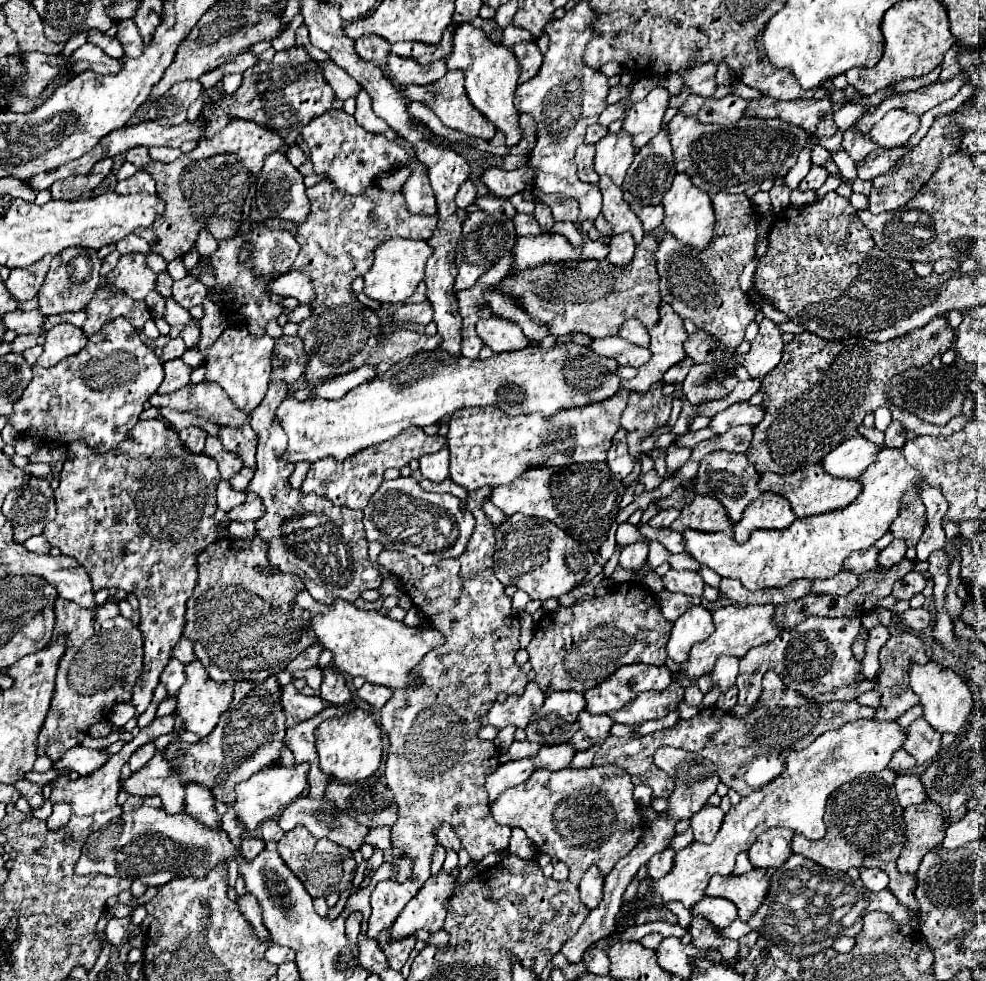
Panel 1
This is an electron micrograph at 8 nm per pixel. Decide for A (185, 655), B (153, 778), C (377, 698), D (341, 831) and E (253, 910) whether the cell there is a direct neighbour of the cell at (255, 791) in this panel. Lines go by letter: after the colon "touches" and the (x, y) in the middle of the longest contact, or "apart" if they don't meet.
A: apart
B: touches (243, 781)
C: apart
D: touches (288, 805)
E: apart

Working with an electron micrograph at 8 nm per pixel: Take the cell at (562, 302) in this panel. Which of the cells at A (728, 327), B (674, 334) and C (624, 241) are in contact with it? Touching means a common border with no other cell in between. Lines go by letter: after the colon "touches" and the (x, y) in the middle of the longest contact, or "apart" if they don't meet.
A: touches (657, 274)
B: touches (657, 315)
C: touches (622, 265)

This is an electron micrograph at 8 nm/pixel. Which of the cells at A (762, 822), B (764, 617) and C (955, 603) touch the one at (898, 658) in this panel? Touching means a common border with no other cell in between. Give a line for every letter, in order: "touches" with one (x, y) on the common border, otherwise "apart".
A: touches (885, 720)
B: apart
C: apart

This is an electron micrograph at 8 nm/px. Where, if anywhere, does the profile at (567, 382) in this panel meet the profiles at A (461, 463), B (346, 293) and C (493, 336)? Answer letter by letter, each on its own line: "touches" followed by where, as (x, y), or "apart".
A: touches (534, 411)
B: touches (407, 356)
C: touches (512, 350)

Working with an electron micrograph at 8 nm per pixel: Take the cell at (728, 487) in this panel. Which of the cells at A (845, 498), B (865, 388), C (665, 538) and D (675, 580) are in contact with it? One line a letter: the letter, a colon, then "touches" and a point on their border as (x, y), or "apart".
A: touches (758, 483)
B: touches (752, 464)
C: apart
D: apart

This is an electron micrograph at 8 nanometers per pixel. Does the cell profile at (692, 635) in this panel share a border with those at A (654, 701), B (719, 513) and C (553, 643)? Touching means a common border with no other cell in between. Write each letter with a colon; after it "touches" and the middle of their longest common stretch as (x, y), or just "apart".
A: apart
B: apart
C: touches (668, 640)

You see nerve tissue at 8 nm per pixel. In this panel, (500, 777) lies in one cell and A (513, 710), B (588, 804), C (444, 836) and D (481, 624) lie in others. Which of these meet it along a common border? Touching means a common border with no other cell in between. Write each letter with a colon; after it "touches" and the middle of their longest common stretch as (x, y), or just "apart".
A: apart
B: touches (513, 787)
C: apart
D: touches (485, 784)

